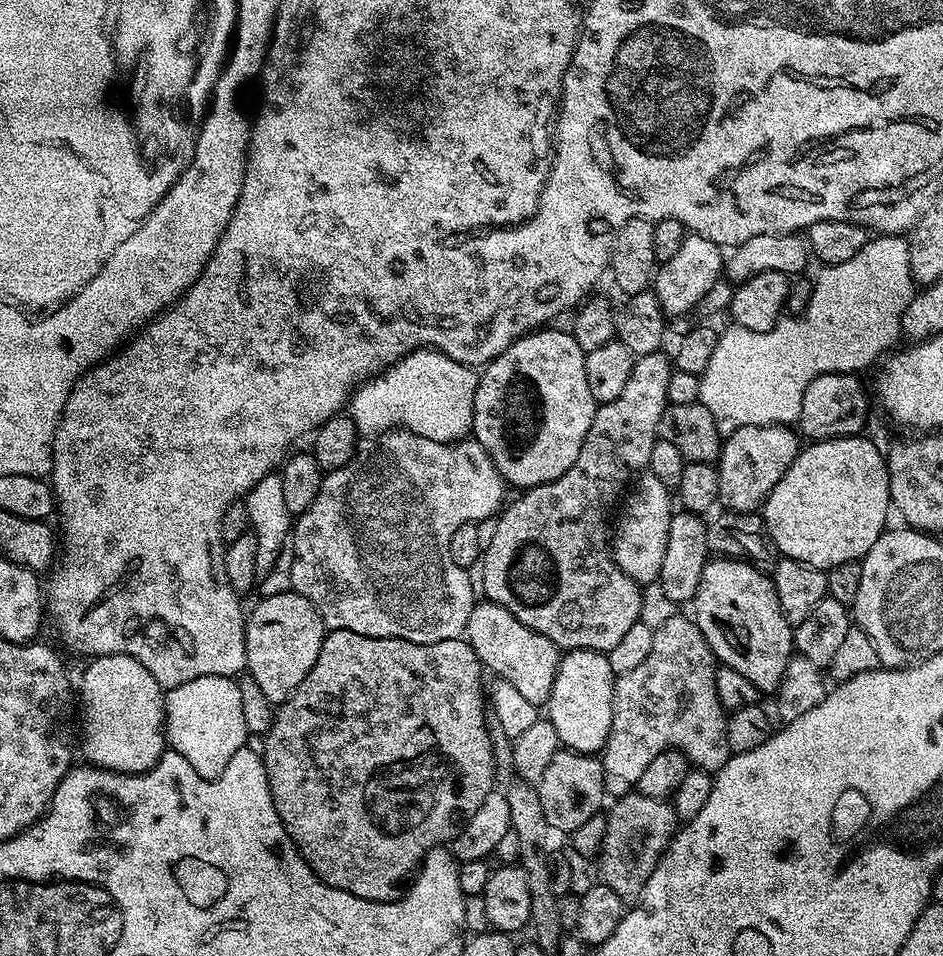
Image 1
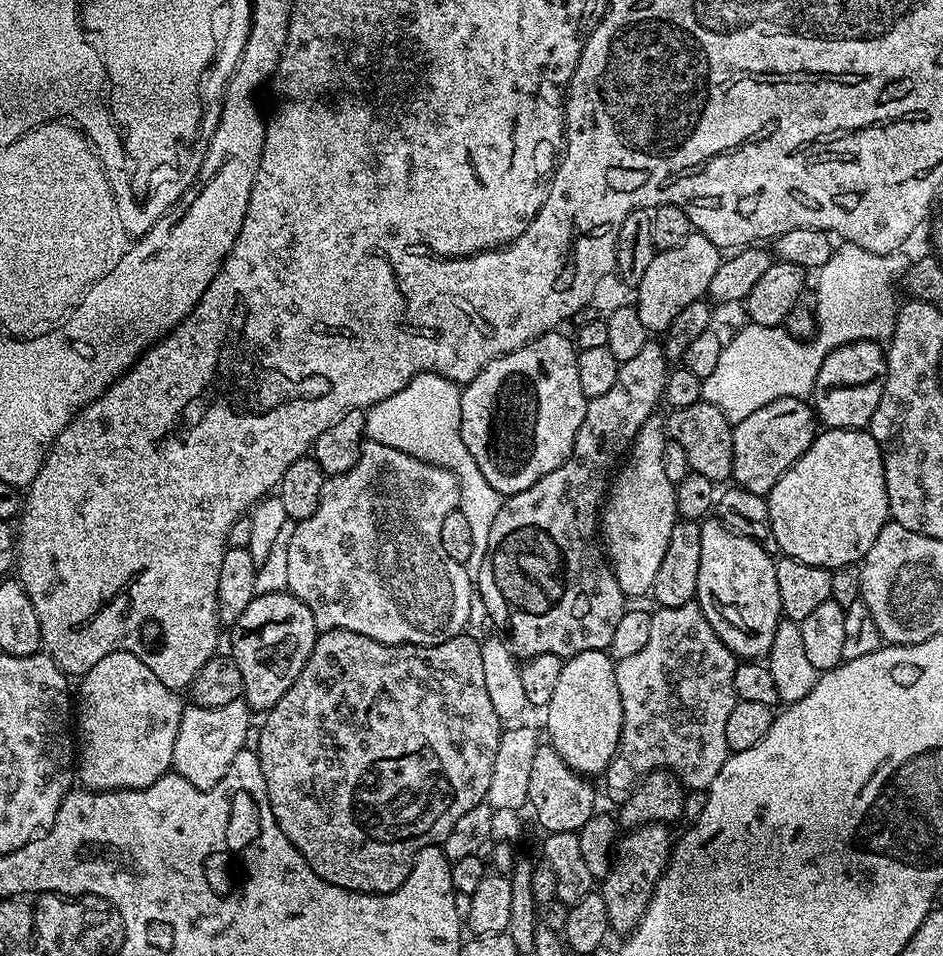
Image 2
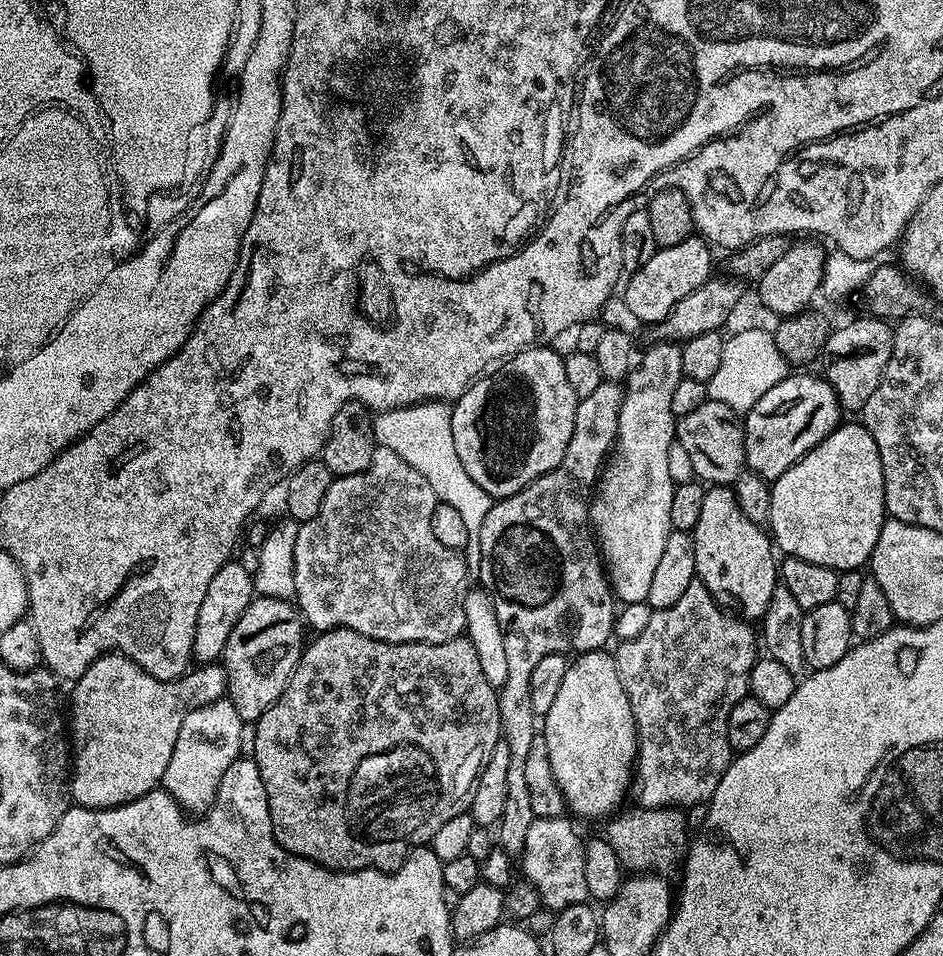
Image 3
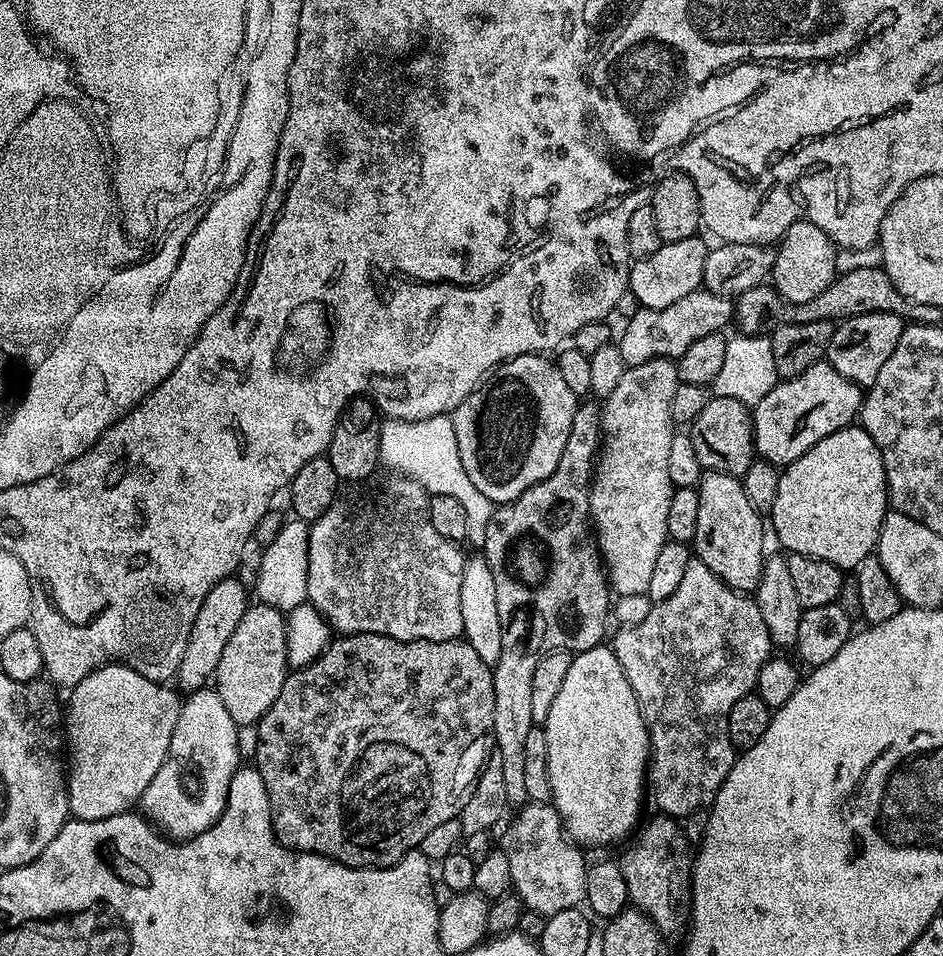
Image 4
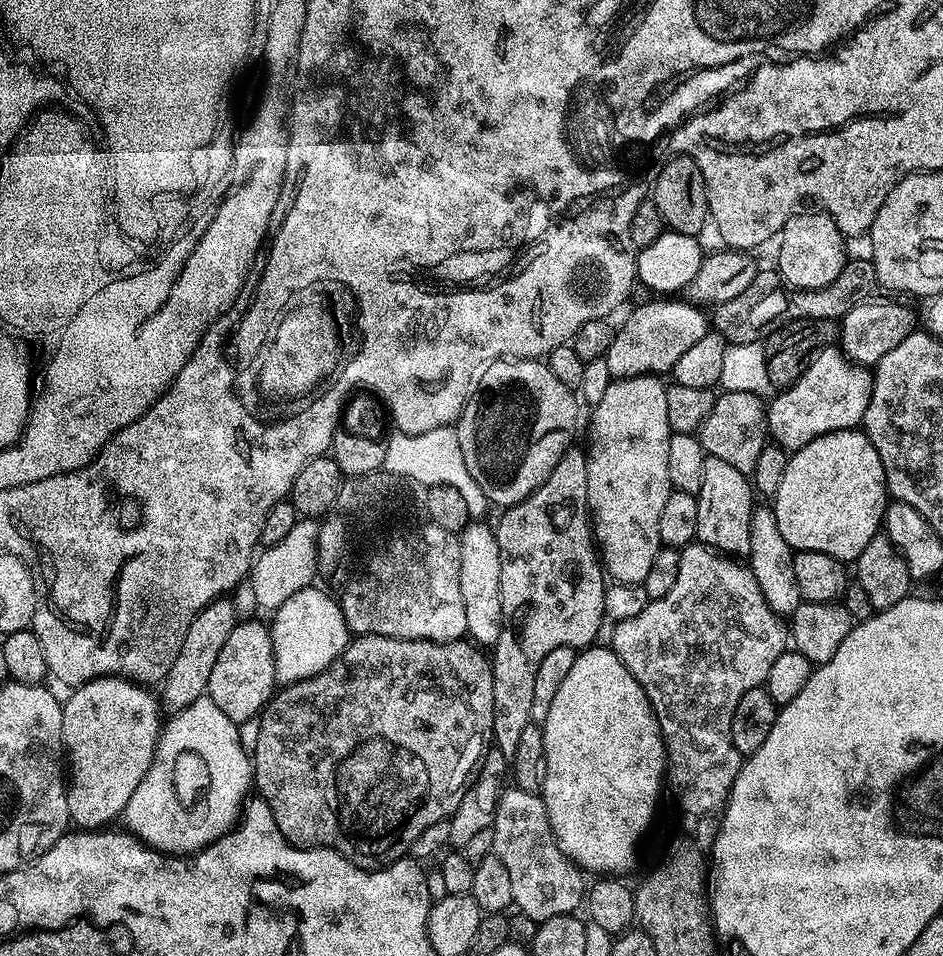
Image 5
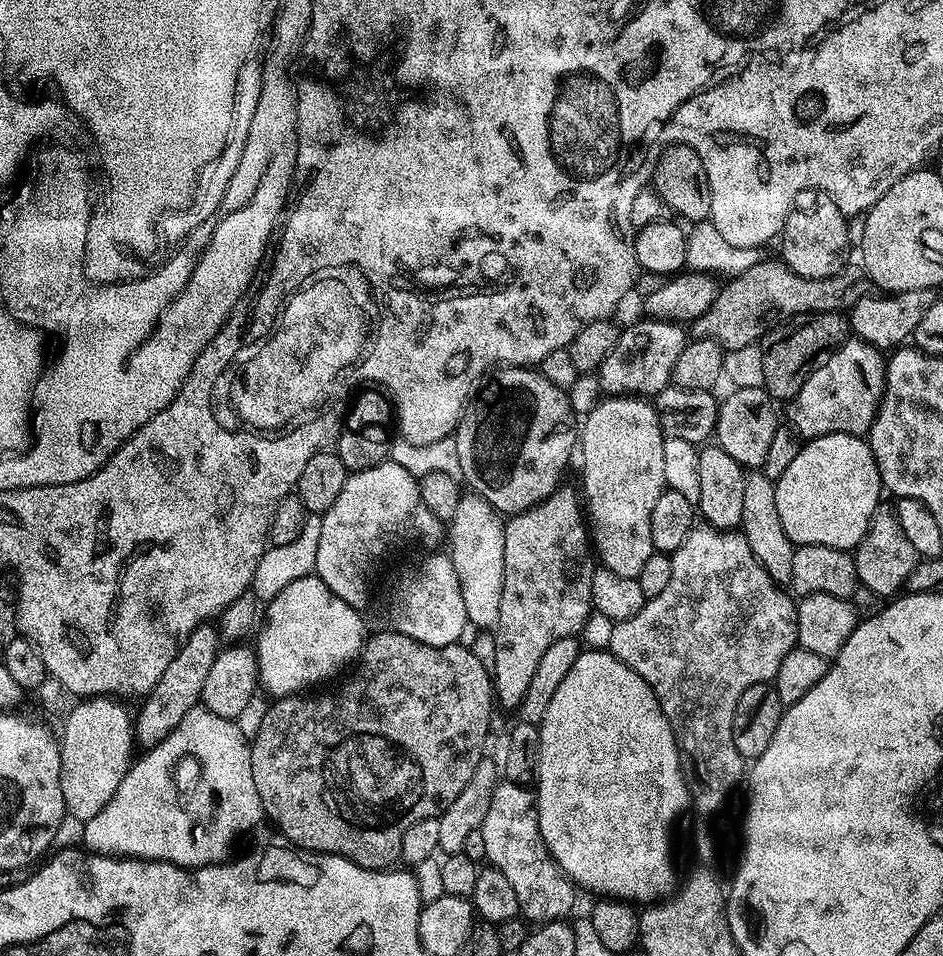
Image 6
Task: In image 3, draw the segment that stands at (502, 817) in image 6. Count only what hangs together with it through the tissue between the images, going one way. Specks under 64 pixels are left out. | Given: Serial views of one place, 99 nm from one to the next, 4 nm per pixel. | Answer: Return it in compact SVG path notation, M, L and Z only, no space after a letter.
M537 818L526 834L526 846L518 857L518 868L524 871L523 879L538 890L540 903L553 913L561 912L589 899L586 890L585 841L572 829L573 821L568 818Z

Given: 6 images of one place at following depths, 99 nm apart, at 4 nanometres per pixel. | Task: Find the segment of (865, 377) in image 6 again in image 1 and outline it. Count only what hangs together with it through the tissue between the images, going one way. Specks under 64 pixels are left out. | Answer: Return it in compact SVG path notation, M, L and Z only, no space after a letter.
M763 424L727 433L716 464L719 503L730 512L756 512L768 499L774 486L778 486L782 474L786 474L801 447L801 437L788 426Z

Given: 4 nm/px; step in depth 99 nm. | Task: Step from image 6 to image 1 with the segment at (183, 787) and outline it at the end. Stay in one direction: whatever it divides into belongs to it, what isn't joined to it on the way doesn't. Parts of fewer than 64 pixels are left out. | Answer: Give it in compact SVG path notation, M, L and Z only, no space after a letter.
M203 676L194 678L194 682L182 682L182 686L167 689L164 698L164 719L166 721L166 740L171 751L182 754L190 766L203 780L213 780L220 776L222 770L238 754L240 748L245 747L250 735L243 718L243 704L237 681L231 676Z

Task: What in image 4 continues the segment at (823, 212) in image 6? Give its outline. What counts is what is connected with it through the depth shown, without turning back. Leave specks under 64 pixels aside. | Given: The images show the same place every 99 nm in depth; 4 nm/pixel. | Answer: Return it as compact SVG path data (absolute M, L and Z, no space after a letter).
M799 220L787 228L775 249L776 261L772 263L770 283L777 297L788 304L805 304L810 298L818 298L826 286L836 279L836 253L832 240L814 222Z

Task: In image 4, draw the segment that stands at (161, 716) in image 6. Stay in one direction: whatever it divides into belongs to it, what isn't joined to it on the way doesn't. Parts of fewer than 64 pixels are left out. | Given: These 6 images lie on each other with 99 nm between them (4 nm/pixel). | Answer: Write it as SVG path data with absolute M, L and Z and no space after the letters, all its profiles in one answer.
M235 575L227 576L218 582L218 586L214 586L214 590L210 590L210 594L206 594L206 598L202 598L202 607L194 618L194 626L190 626L190 638L186 638L186 650L182 653L182 662L178 662L174 677L181 693L201 691L207 685L204 683L207 680L209 683L210 678L215 677L222 649L226 642L230 642L230 634L234 634L238 622L242 622L242 614L250 607L248 592L244 589L243 582L236 579Z

